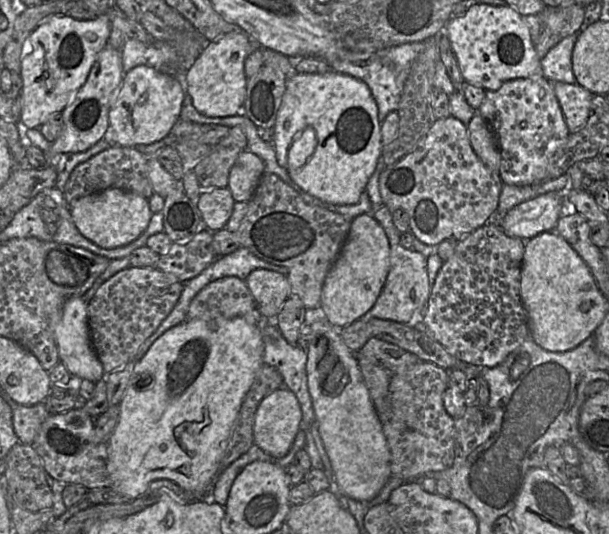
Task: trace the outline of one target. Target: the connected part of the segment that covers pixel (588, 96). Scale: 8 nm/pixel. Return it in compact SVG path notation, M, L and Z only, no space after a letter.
M551 81L570 134L584 127L591 110L593 93L576 84Z

